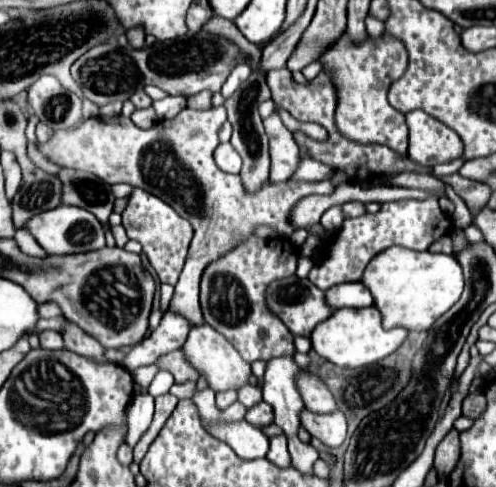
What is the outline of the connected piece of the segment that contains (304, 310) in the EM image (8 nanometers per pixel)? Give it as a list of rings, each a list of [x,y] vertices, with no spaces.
[[[289,276],[269,284],[267,306],[285,322],[285,326],[291,330],[293,336],[311,336],[313,328],[333,314],[333,308],[329,308],[325,300],[325,292],[315,288],[315,284],[311,284],[307,278],[297,276]]]

